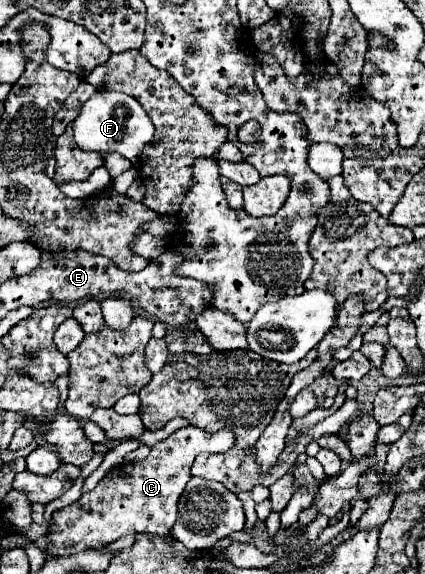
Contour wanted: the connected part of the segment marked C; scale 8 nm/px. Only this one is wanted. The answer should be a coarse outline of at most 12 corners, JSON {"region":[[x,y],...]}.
{"region":[[196,426],[112,468],[54,516],[48,552],[170,532],[196,454],[234,434]]}

